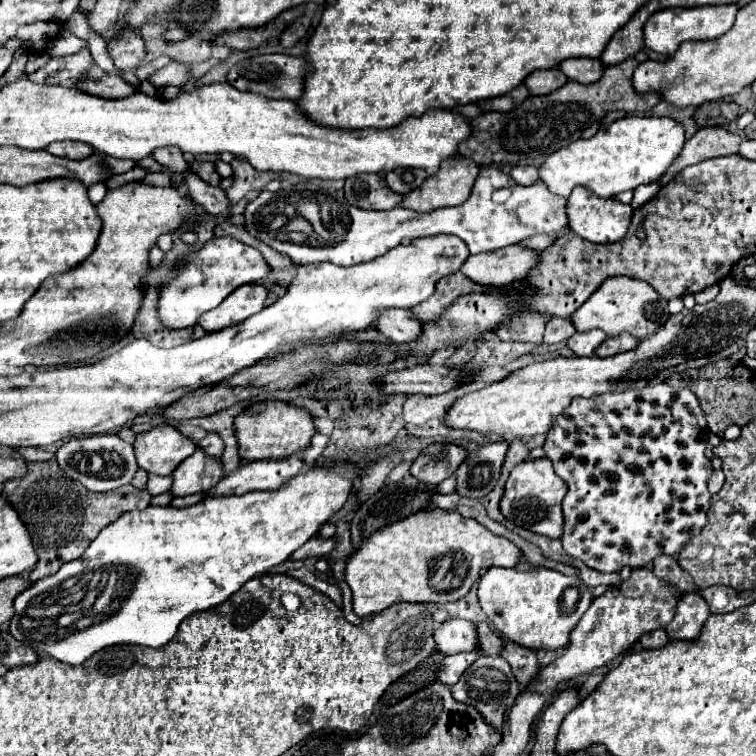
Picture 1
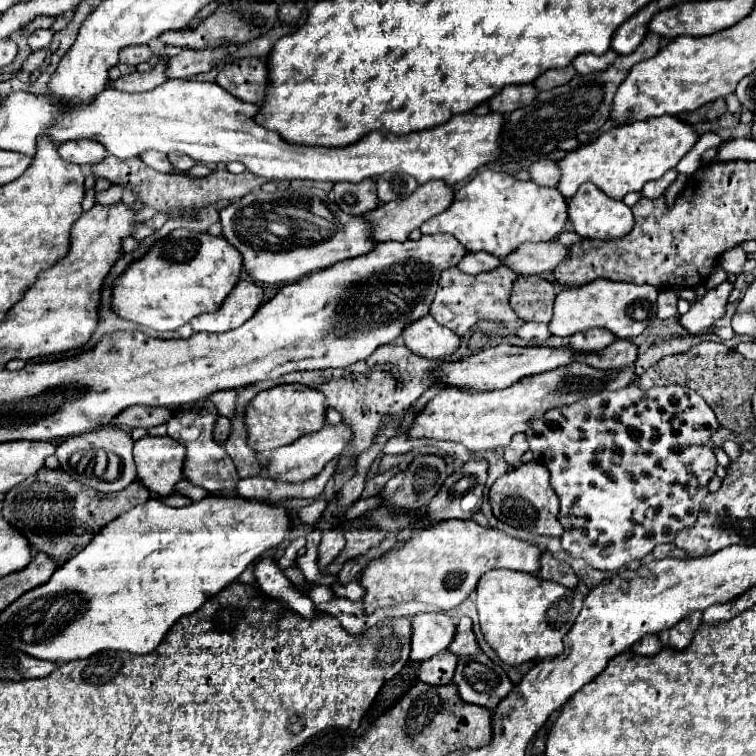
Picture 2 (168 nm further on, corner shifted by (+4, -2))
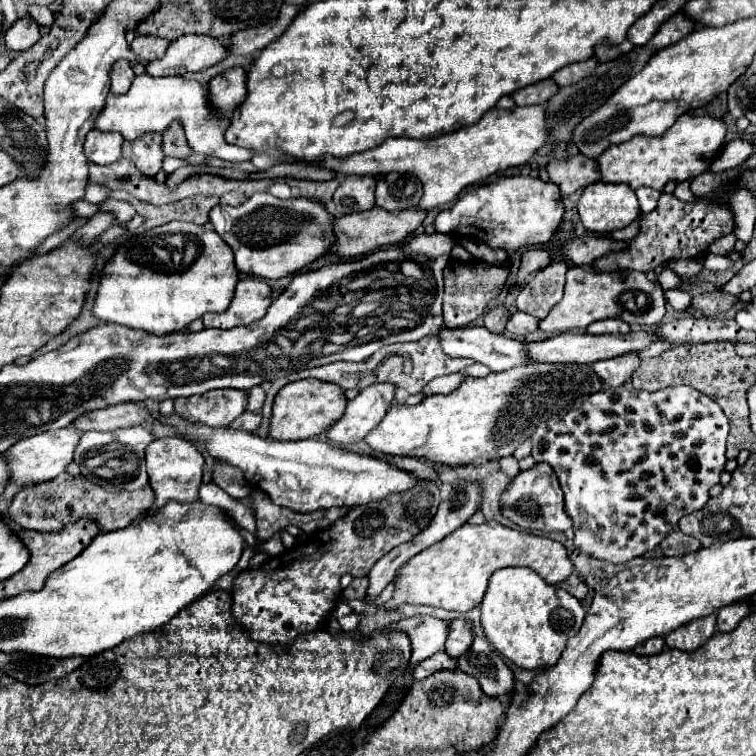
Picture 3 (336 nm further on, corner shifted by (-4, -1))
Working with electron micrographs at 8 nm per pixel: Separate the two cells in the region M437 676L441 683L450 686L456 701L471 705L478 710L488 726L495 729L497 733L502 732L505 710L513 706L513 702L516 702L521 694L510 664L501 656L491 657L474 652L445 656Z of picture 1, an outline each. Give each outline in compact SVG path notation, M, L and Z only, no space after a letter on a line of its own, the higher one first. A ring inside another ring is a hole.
M474 652L445 656L437 673L439 681L449 686L456 684L473 661L476 661L477 656Z
M479 654L476 661L468 667L456 684L450 686L452 696L456 701L471 705L480 712L489 727L501 733L504 725L505 710L513 706L520 696L520 686L517 683L510 664L501 656L491 657Z

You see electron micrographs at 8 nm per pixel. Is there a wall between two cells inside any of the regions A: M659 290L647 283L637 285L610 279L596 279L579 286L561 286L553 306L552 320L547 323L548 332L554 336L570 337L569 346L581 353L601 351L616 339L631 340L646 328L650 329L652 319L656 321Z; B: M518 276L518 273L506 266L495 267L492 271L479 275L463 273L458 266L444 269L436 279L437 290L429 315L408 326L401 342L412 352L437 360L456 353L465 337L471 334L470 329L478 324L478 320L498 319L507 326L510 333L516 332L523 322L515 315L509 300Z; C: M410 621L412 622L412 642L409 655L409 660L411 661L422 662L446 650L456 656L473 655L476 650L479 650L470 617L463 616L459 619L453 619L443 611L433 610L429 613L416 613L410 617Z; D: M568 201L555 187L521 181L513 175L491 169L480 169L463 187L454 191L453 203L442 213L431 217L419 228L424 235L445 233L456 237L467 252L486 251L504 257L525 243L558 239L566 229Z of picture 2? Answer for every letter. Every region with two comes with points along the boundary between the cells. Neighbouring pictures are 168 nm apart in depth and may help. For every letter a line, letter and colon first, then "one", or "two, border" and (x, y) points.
A: two, border (570, 337), (579, 330), (602, 328), (608, 329), (617, 338)
B: two, border (429, 315), (441, 326), (446, 326), (458, 335), (465, 336)
C: two, border (456, 619), (454, 634), (447, 645), (447, 650)
D: one

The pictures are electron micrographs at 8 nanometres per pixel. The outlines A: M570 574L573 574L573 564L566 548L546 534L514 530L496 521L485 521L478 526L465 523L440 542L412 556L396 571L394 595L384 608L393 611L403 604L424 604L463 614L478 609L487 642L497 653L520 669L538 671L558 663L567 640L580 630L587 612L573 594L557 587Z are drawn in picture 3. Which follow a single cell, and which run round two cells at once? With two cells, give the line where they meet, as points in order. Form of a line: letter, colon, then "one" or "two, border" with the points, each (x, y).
A: two, border (556, 585), (545, 581), (531, 567), (502, 567), (488, 579), (478, 608)

